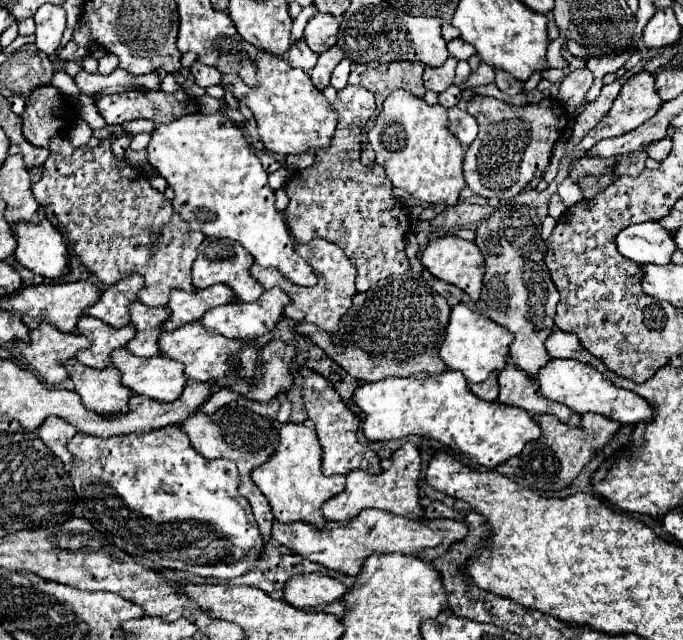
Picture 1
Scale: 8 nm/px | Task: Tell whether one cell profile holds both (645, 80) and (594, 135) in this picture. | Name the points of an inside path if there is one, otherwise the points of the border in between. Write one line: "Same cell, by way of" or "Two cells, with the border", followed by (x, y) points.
Same cell, by way of (636, 83), (636, 112), (608, 133)

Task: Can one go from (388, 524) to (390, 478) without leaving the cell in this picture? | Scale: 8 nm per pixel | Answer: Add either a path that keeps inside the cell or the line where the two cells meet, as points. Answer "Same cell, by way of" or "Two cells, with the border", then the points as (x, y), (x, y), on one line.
Two cells, with the border (326, 520), (349, 522), (354, 516), (358, 515), (358, 512), (368, 508), (388, 511), (407, 519), (421, 520), (423, 518)

